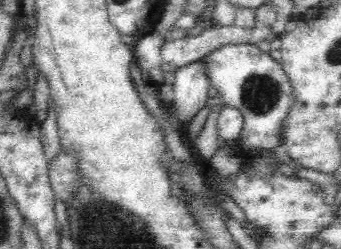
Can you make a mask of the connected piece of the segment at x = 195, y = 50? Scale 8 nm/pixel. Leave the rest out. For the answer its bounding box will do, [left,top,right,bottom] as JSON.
[160,22,274,71]

